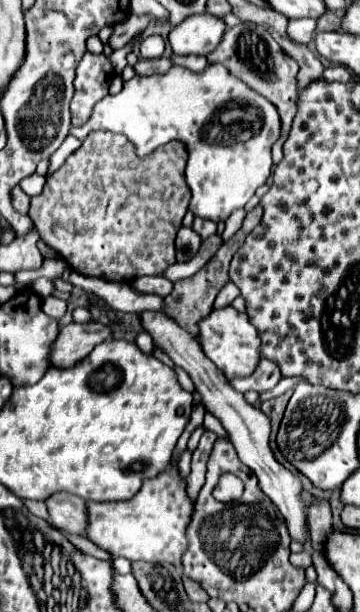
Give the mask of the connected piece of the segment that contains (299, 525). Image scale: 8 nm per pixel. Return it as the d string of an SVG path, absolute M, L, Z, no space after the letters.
M144 311L140 321L142 321L142 327L152 335L154 345L160 347L178 367L182 367L190 375L190 379L196 385L196 391L202 397L204 407L220 419L222 427L230 435L230 441L232 441L234 449L238 451L240 461L252 469L252 473L256 475L256 479L260 483L260 489L280 509L290 537L294 541L308 543L310 535L308 535L308 523L306 523L304 501L302 501L304 489L302 489L300 479L292 471L282 467L270 449L270 419L260 409L246 403L244 395L240 395L238 391L232 391L232 387L228 387L228 379L224 379L224 375L220 375L220 369L204 355L204 351L200 351L200 343L188 331L184 331L172 317L168 317L162 311Z

